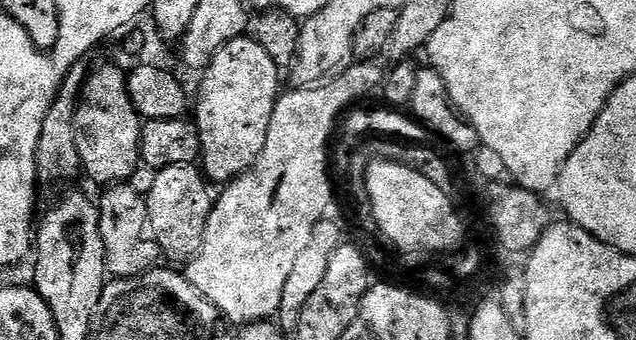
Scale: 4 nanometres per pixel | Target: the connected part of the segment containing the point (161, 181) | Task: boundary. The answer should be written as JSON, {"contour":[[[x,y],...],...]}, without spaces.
{"contour":[[[197,164],[164,167],[153,174],[150,193],[145,194],[150,231],[158,248],[170,257],[189,259],[200,247],[208,215],[214,207],[215,198],[210,197],[211,186]]]}

